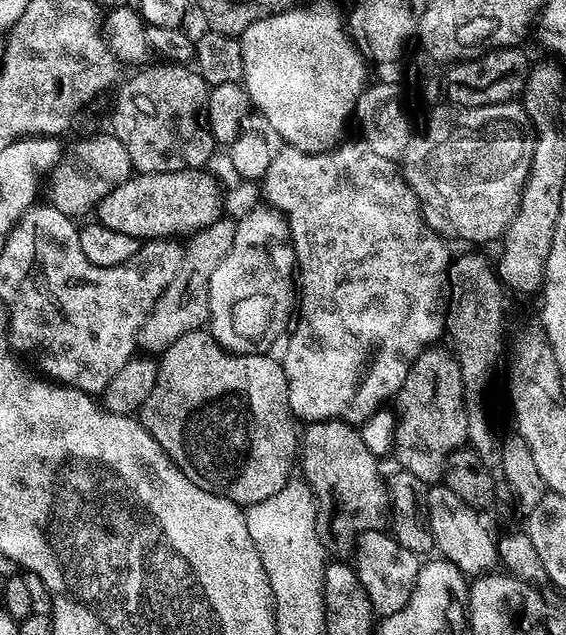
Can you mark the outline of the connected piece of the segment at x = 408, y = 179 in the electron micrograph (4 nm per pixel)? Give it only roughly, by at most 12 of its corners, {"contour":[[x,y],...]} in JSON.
{"contour":[[428,110],[399,168],[440,237],[493,241],[519,211],[528,117]]}

